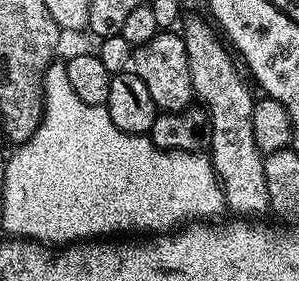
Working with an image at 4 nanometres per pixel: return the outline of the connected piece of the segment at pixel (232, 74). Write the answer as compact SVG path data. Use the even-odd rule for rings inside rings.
M197 16L187 20L184 21L186 24L183 35L187 46L187 66L191 66L191 86L194 97L209 113L207 155L213 161L213 169L221 183L226 209L230 213L233 211L232 215L237 218L264 217L261 215L264 212L268 213L270 206L265 177L265 156L257 149L253 133L254 89L243 75L226 41L215 31L214 25L208 19L200 20Z

